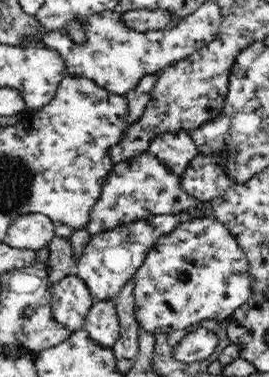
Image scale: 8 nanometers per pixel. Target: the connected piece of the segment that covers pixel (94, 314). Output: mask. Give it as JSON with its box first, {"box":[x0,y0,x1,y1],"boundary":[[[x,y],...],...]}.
{"box":[84,301,119,348],"boundary":[[[95,301],[87,314],[84,330],[97,345],[113,348],[119,339],[119,319],[115,304]]]}

